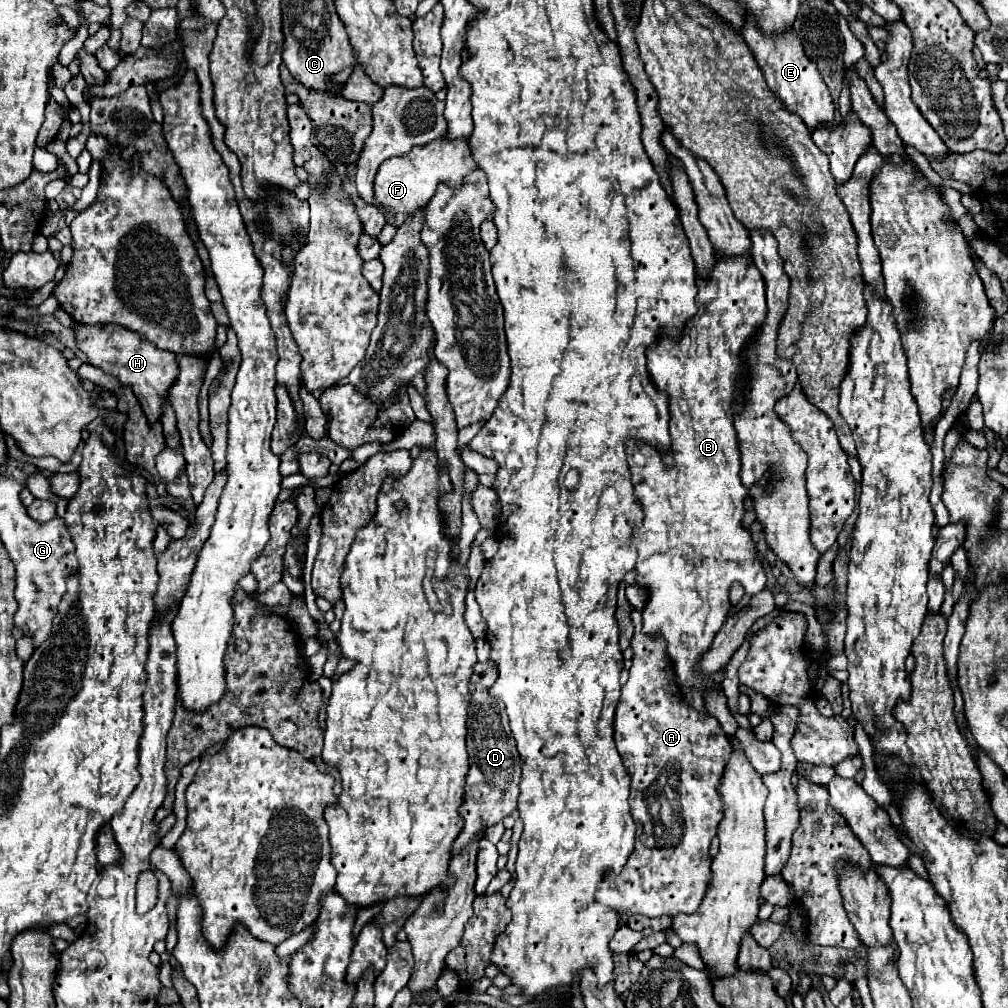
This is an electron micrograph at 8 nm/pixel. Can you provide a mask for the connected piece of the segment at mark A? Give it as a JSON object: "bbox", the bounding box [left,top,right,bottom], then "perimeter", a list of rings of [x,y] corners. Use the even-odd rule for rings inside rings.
{"bbox":[596,610,734,922],"perimeter":[[[632,610],[630,618],[634,624],[634,636],[630,642],[634,654],[628,682],[622,686],[622,698],[614,716],[614,740],[624,768],[632,778],[630,806],[632,816],[642,824],[642,834],[636,838],[636,848],[620,874],[608,874],[608,878],[600,882],[600,890],[596,890],[596,900],[618,910],[620,922],[626,922],[632,914],[658,918],[680,912],[692,914],[698,910],[710,886],[710,840],[716,836],[716,828],[724,818],[724,804],[718,786],[722,782],[724,766],[734,752],[720,722],[694,710],[684,700],[666,654],[666,642],[662,638],[648,638],[642,632],[640,610]]]}

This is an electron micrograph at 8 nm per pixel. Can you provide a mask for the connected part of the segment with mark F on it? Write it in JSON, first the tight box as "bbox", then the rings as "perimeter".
{"bbox":[374,138,476,226],"perimeter":[[[436,138],[428,146],[414,146],[410,154],[386,160],[374,178],[374,200],[380,204],[380,212],[394,226],[400,226],[410,212],[426,206],[434,196],[439,183],[460,186],[464,174],[476,168],[476,160],[468,150],[468,140],[450,142],[448,138]]]}

